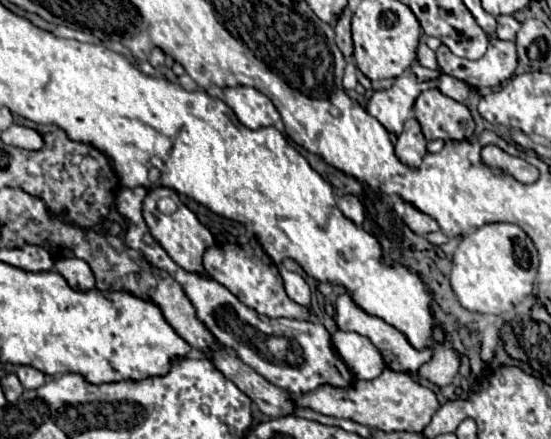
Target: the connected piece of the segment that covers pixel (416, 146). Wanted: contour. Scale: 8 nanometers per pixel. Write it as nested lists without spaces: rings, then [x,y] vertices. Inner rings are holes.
[[[407,119],[403,133],[397,137],[397,143],[395,143],[395,153],[401,159],[401,163],[405,163],[407,167],[419,167],[427,153],[425,145],[427,141],[421,133],[417,119]]]

